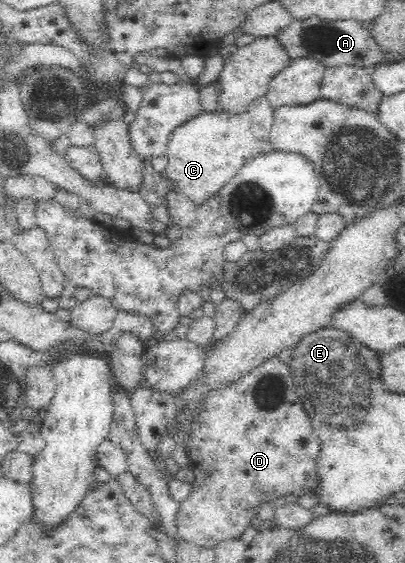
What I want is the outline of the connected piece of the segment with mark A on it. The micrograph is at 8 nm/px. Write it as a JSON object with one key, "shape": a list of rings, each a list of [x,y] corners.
{"shape":[[[310,16],[305,20],[294,20],[289,26],[275,31],[277,40],[284,45],[291,59],[312,58],[325,67],[339,64],[357,65],[361,68],[373,68],[383,62],[383,53],[362,23],[353,19],[329,21],[318,16]]]}

